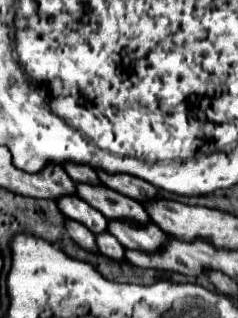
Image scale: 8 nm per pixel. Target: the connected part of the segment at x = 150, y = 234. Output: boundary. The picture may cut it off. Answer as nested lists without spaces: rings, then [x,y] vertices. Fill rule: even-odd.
[[[110,220],[108,232],[128,250],[144,250],[146,254],[156,254],[160,252],[166,242],[168,236],[156,226],[150,224],[146,228],[138,228],[136,224],[128,224],[128,222],[120,222],[120,220]]]

